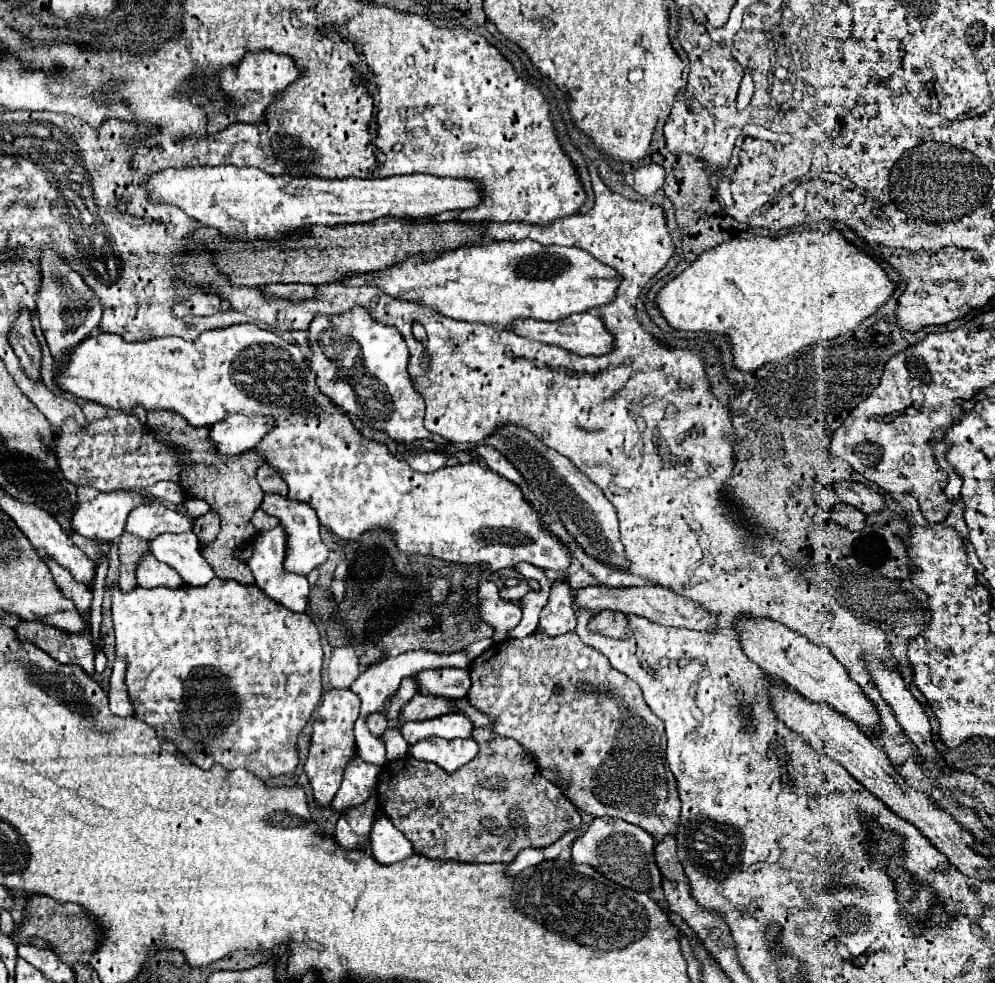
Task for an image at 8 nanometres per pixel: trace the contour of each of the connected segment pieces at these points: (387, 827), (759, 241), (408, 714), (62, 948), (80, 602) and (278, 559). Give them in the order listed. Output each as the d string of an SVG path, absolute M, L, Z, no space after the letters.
M378 811L370 831L370 851L380 863L396 863L414 855L412 843L392 825L384 811Z
M836 229L788 233L776 239L746 237L732 239L704 251L678 277L670 279L656 295L656 305L668 325L676 331L702 331L726 335L734 367L756 371L770 361L788 357L802 347L854 331L868 315L888 301L894 285L882 267L866 253L850 245Z
M416 695L402 707L396 729L402 731L404 723L410 723L410 721L422 721L422 719L434 719L434 717L446 715L448 707L452 707L448 699L440 699L432 695Z
M32 895L28 899L28 907L24 909L24 923L20 927L16 927L14 941L26 943L26 939L32 935L42 937L42 939L50 941L52 945L56 945L54 953L58 953L60 959L64 963L68 963L70 967L76 961L88 963L88 959L92 957L92 951L96 949L96 925L92 923L92 919L88 919L84 915L84 911L80 911L80 907L76 907L74 903L62 905L44 895Z
M48 559L46 563L48 563L48 567L50 567L50 571L52 571L52 575L54 575L56 583L58 583L58 587L62 589L64 597L72 599L74 605L76 605L76 609L78 609L80 613L90 613L92 591L88 591L88 587L84 587L82 583L76 583L76 581L72 579L72 575L68 575L68 571L64 571L60 565L52 563L52 559Z
M274 527L270 531L260 533L258 539L252 543L252 557L248 559L248 567L256 577L256 587L260 587L266 595L270 595L274 601L282 603L292 611L304 611L310 595L310 585L302 575L284 575L284 571L280 571L282 561L284 561L284 531L280 531L280 527Z

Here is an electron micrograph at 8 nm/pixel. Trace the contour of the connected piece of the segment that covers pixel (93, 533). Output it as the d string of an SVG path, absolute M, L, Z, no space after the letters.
M140 491L98 493L94 501L80 503L72 517L76 533L88 539L118 539L124 533L126 519L138 505L150 503Z

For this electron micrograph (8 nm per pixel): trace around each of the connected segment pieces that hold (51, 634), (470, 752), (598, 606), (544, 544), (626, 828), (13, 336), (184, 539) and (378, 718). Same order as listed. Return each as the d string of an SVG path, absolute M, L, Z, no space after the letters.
M20 621L16 631L18 639L38 645L52 659L66 665L80 665L88 675L94 673L94 647L88 631L82 635L68 635L38 621Z
M428 737L416 745L412 745L410 753L420 761L432 761L440 769L454 773L458 767L472 761L478 753L478 745L468 739L440 739L440 737Z
M588 585L576 591L574 603L578 609L584 611L594 611L600 613L604 609L612 611L624 611L624 613L636 613L652 623L658 625L672 625L672 627L688 627L688 629L698 629L698 631L708 631L714 629L714 617L708 615L704 609L696 607L692 601L676 595L674 591L668 591L664 587L608 587L608 585Z
M254 323L204 331L190 343L180 337L126 343L120 335L98 333L72 349L68 367L58 373L54 381L74 397L122 413L130 413L136 407L144 407L146 411L168 409L184 417L192 427L212 427L232 413L274 417L274 429L254 445L254 451L288 483L288 499L308 503L318 513L320 525L340 539L356 541L368 531L386 531L392 533L392 541L400 553L432 555L464 565L486 563L490 569L504 569L510 563L526 561L542 569L564 573L572 561L570 551L538 525L536 509L524 499L514 483L490 471L486 465L476 463L442 467L434 473L412 471L410 465L392 455L384 443L356 431L350 417L320 393L316 373L308 367L296 343L282 341L274 331L260 329Z
M600 817L600 819L594 819L590 823L590 829L574 841L572 861L588 863L588 865L596 867L596 871L606 875L614 883L620 883L622 887L652 893L654 889L660 887L660 881L662 881L660 871L654 863L652 847L654 847L654 837L650 833L646 833L644 829L640 829L632 823L620 821L620 819Z
M28 311L20 313L20 319L16 319L12 331L10 331L10 345L20 359L20 367L24 369L26 377L32 381L40 381L40 369L42 369L42 349L34 335L32 321L28 317Z
M194 531L180 535L164 533L150 543L150 549L156 559L174 567L186 585L200 587L214 577L212 567L200 555L200 541Z
M372 713L372 715L368 715L366 725L368 725L368 731L370 731L372 735L382 737L382 733L384 733L386 727L388 727L388 719L386 719L384 713Z

